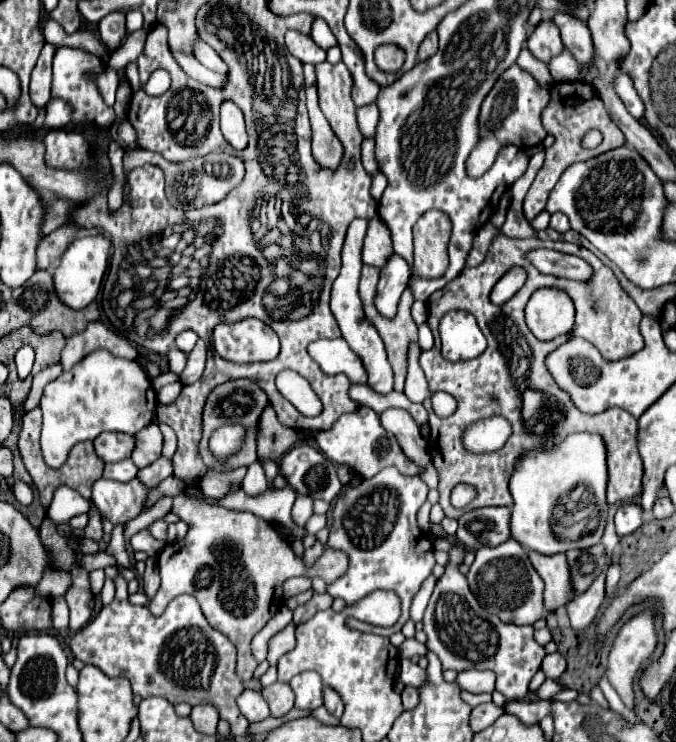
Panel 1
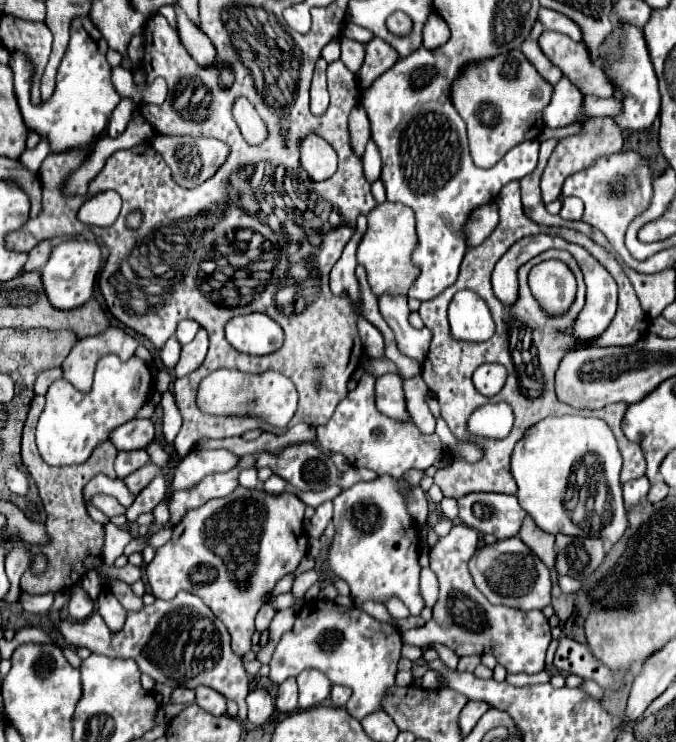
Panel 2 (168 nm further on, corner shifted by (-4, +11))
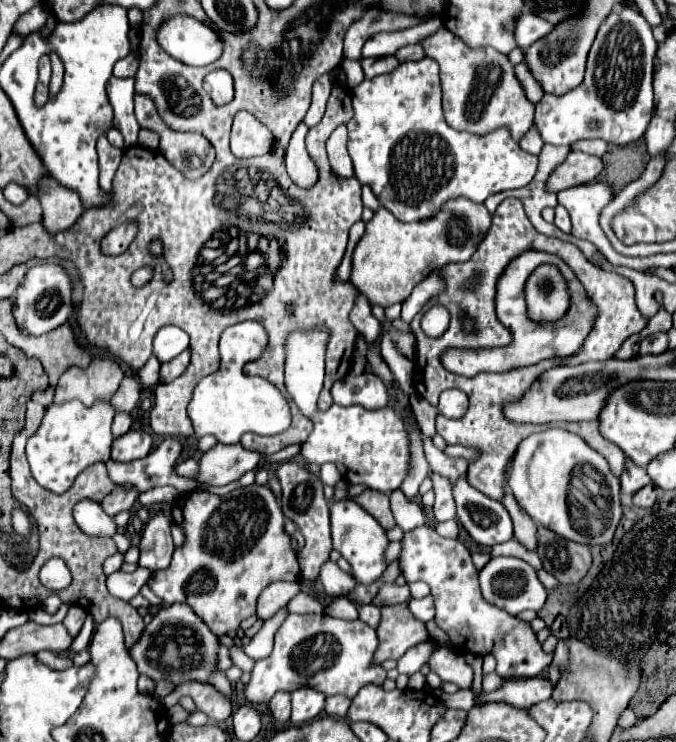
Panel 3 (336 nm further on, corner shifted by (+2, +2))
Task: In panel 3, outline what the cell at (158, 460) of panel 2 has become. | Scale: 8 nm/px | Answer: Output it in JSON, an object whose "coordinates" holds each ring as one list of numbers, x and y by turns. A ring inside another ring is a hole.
{"coordinates":[[188,458,176,466,176,474,186,476,186,478,192,478,196,474,196,470,198,470,198,460,194,460,194,458]]}

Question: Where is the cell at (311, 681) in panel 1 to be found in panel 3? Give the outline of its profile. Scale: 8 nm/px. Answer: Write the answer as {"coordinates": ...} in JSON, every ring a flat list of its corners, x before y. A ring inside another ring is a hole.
{"coordinates":[[298,688,292,692,292,724,306,724,320,716,324,710,324,698,318,690]]}

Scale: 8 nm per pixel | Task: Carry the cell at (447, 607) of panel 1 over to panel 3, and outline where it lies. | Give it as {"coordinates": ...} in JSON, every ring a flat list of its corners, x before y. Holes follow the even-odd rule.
{"coordinates":[[420,526,404,534,400,566,406,582,424,580,434,596,434,622,448,634,450,646,458,654,492,654,498,662,496,672,502,678,534,678,540,676,552,660,552,654,542,652,542,644,528,622,490,606,478,586,478,570,472,564,468,548,460,540,442,538,434,528]]}

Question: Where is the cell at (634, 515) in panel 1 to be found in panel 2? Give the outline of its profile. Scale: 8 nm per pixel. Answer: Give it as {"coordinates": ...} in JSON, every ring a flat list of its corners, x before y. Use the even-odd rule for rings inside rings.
{"coordinates":[[646,475,632,479,632,481,626,481,624,483,624,503,626,503,626,507,632,507,632,505,646,501,648,489,650,489,650,481,648,481]]}

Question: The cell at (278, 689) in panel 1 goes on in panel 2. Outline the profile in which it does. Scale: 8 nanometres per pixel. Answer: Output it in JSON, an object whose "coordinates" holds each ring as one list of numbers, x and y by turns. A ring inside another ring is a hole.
{"coordinates":[[290,677,282,685,278,685,276,709,282,713,292,713,296,711,296,703,298,703,298,687,296,687,296,679]]}

